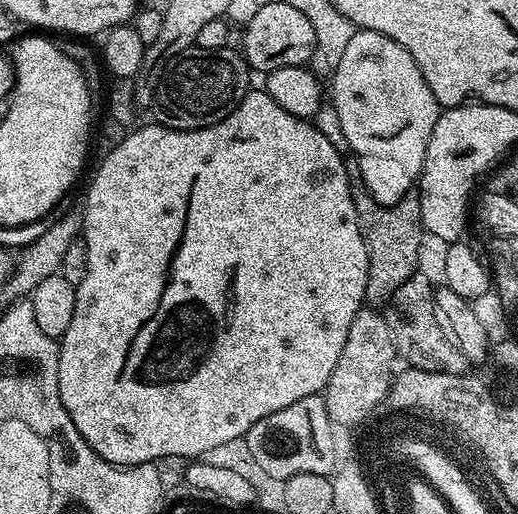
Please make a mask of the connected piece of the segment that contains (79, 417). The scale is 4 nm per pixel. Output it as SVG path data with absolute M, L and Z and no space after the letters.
M251 90L239 102L239 106L227 118L218 124L206 128L196 128L190 132L181 132L178 128L167 128L160 122L152 122L146 128L137 126L106 154L89 184L89 193L85 196L85 212L83 211L83 239L87 250L87 275L83 282L77 285L75 298L75 315L71 317L71 326L67 326L67 334L63 334L59 341L57 354L57 381L59 382L59 398L71 418L75 422L75 430L107 462L118 466L130 464L151 464L167 458L179 456L182 458L201 458L205 453L215 450L222 442L231 442L231 438L244 438L249 433L251 426L267 414L275 414L275 410L283 410L291 406L291 402L299 402L308 396L324 393L325 383L331 378L331 370L335 370L335 362L339 362L339 354L343 350L343 342L347 342L347 330L351 330L351 322L355 314L366 303L365 287L369 273L369 255L365 249L365 235L361 233L361 224L357 221L355 202L351 202L351 186L349 175L345 169L345 156L342 149L332 144L326 136L317 129L316 123L308 119L301 119L295 114L289 114L283 107L275 102L264 90Z

